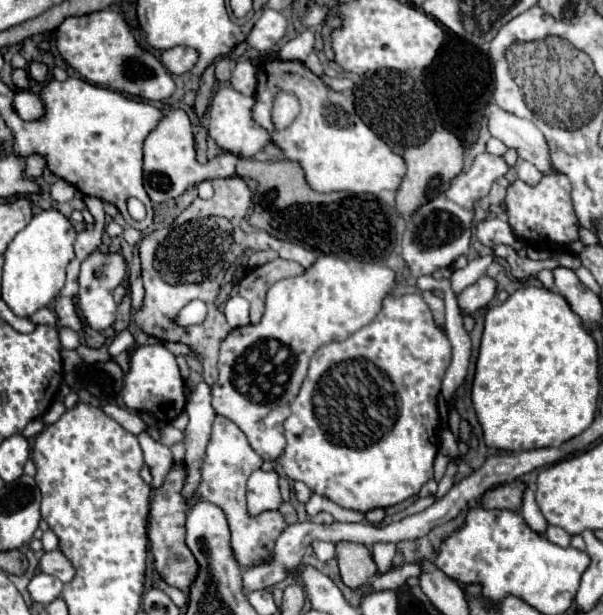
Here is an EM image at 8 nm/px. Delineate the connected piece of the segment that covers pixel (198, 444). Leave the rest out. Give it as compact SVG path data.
M202 380L186 402L186 414L190 422L184 430L184 444L186 444L186 468L188 468L188 482L184 486L184 496L192 496L200 482L200 462L210 440L210 428L214 422L214 408L212 408L212 388Z

